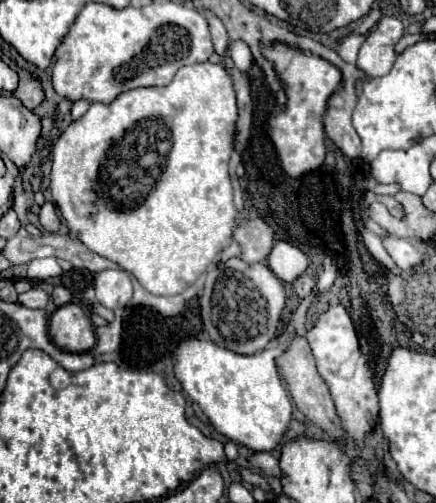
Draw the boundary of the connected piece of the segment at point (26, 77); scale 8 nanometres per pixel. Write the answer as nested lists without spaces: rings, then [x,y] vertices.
[[[18,69],[18,75],[20,75],[20,83],[18,83],[18,99],[28,107],[28,109],[36,109],[42,99],[44,99],[44,93],[42,93],[42,85],[40,81],[36,81],[28,71],[22,71]]]

